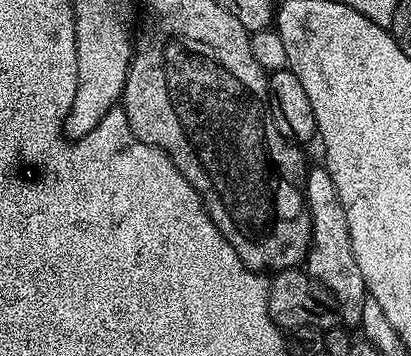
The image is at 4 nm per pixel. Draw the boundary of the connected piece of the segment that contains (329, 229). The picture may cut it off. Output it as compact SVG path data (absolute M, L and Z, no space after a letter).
M309 167L304 179L304 200L308 204L312 227L312 243L308 245L306 271L319 284L325 284L332 291L334 298L340 303L343 323L359 325L362 306L368 296L368 285L364 283L362 270L358 270L358 258L354 258L346 210L342 206L342 198L338 198L338 186L334 186L334 178L330 178L327 168Z

